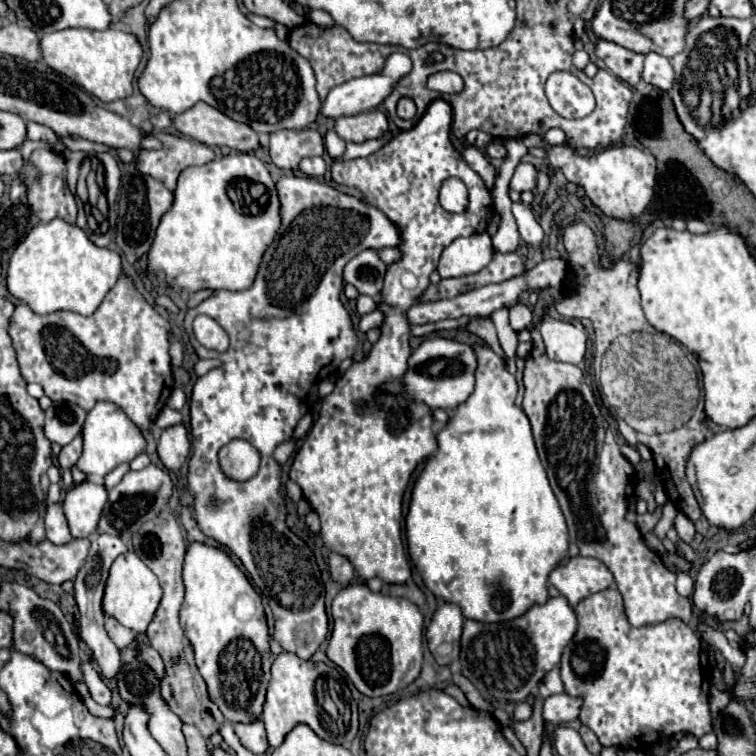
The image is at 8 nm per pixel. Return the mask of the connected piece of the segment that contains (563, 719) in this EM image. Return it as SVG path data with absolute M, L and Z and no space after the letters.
M568 693L550 695L544 701L544 721L552 723L552 725L574 721L580 715L580 707L582 707L580 697L572 697Z

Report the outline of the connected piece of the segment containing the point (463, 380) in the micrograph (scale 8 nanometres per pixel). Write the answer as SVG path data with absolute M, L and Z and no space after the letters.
M426 339L408 359L408 373L404 377L404 383L388 383L382 385L382 389L390 391L390 393L400 393L404 391L410 399L414 401L424 401L428 407L432 409L446 409L446 411L454 411L460 403L464 403L464 399L468 399L468 395L474 391L474 383L476 383L476 353L470 345L464 343L456 343L450 339Z

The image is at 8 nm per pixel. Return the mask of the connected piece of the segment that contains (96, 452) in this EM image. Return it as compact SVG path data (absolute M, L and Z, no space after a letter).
M100 401L92 411L88 411L86 423L82 427L82 439L84 439L84 451L76 467L90 477L104 477L114 467L132 461L146 449L146 439L142 431L128 419L128 415L120 407L108 401Z

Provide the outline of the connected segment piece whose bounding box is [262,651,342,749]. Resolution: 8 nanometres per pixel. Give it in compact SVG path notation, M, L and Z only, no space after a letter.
M286 651L274 659L268 695L266 695L266 703L264 703L264 711L262 711L262 721L266 725L268 743L272 749L280 747L284 737L300 723L308 725L318 737L322 737L326 741L342 743L342 741L336 741L332 735L328 735L320 723L320 713L318 713L318 705L316 705L316 695L314 695L316 679L318 679L318 671L312 661L302 661L294 653L286 653Z

